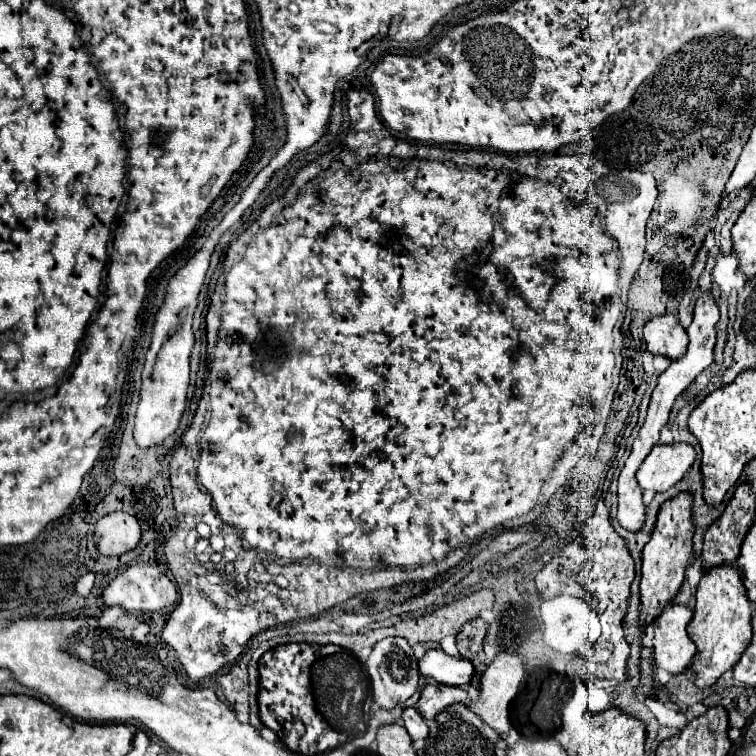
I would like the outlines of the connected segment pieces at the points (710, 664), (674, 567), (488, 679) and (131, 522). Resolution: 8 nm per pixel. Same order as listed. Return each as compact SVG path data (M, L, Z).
M724 563L704 573L696 591L694 617L688 627L692 641L698 647L698 653L692 661L692 669L696 671L694 683L700 689L714 685L724 671L736 665L742 651L748 647L752 639L752 607L754 603L748 601L748 593L736 563Z
M688 491L678 493L676 497L668 499L660 511L658 511L658 521L652 531L650 541L646 543L642 551L642 583L640 583L640 595L642 595L642 605L640 605L640 621L646 625L652 617L660 615L662 609L674 599L674 595L680 591L684 583L684 571L688 565L696 561L694 555L694 517L692 517L692 503L694 495Z
M502 651L496 655L496 659L486 667L484 675L482 675L482 681L480 681L480 699L474 701L470 705L470 709L484 721L488 723L500 737L506 737L512 723L510 723L510 717L508 717L508 705L510 701L516 697L518 689L520 689L520 683L524 679L524 657L520 653L510 653L510 651Z
M124 511L106 513L96 523L94 541L102 555L118 557L138 545L140 525L138 525L136 517L132 517L130 513L124 513Z

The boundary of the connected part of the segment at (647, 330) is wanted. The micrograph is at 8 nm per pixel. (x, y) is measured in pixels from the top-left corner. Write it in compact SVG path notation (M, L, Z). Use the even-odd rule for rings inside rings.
M668 313L662 317L654 317L644 325L644 343L646 349L654 355L678 359L688 347L688 335L678 317Z

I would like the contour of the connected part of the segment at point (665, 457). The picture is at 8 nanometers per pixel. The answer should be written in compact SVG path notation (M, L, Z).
M690 443L656 445L640 465L636 479L642 489L668 491L692 467L696 451Z

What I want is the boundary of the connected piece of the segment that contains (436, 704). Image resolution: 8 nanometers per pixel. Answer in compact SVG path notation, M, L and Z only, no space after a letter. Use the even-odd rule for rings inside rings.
M426 685L422 689L422 697L418 701L418 711L424 719L434 719L444 707L452 703L470 705L470 697L460 687L446 687L446 685Z

